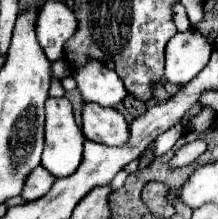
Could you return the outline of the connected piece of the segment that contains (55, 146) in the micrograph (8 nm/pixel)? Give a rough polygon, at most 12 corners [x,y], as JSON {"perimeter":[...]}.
{"perimeter":[[68,98],[46,100],[42,166],[58,178],[82,160]]}

